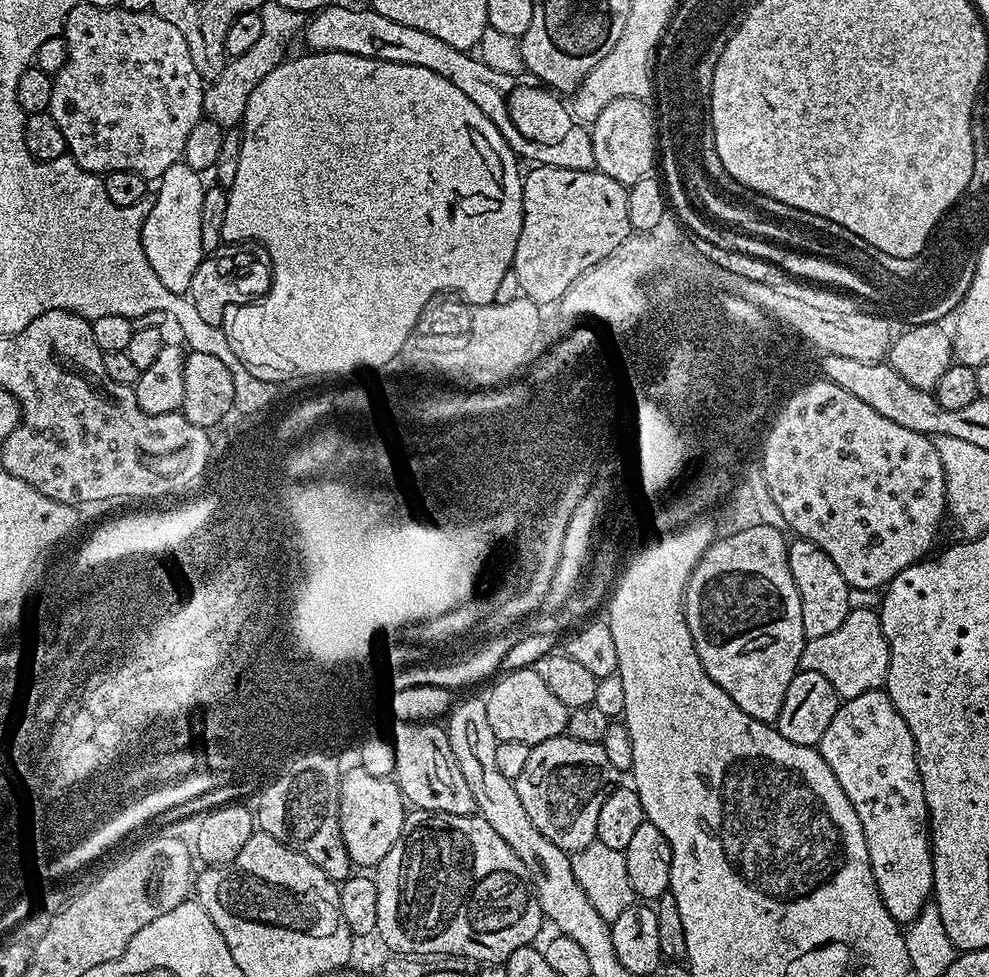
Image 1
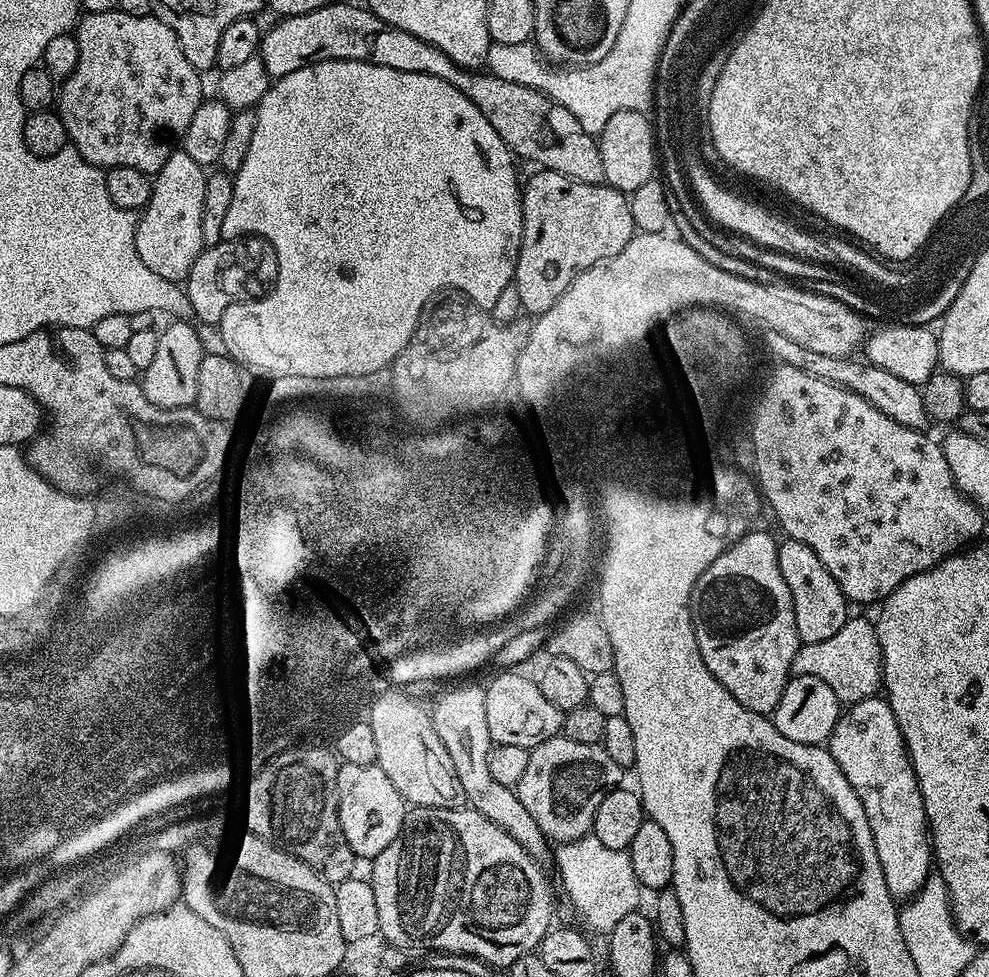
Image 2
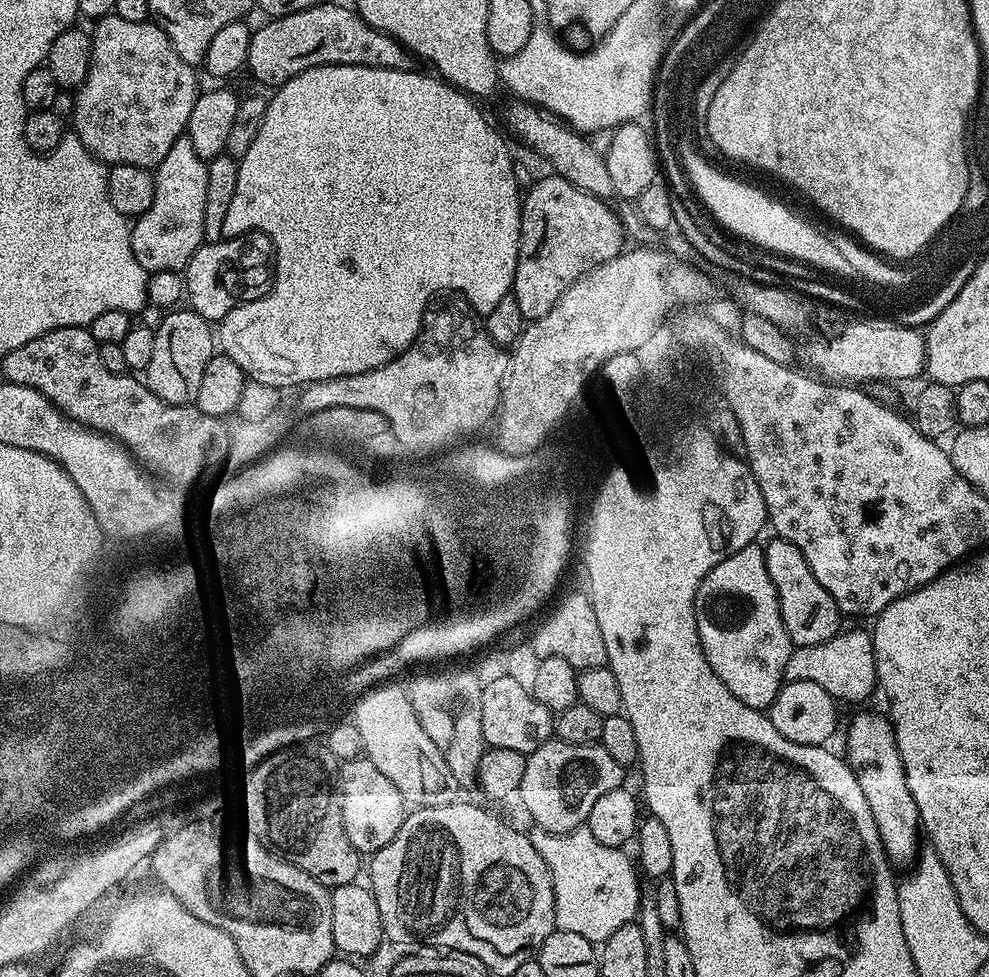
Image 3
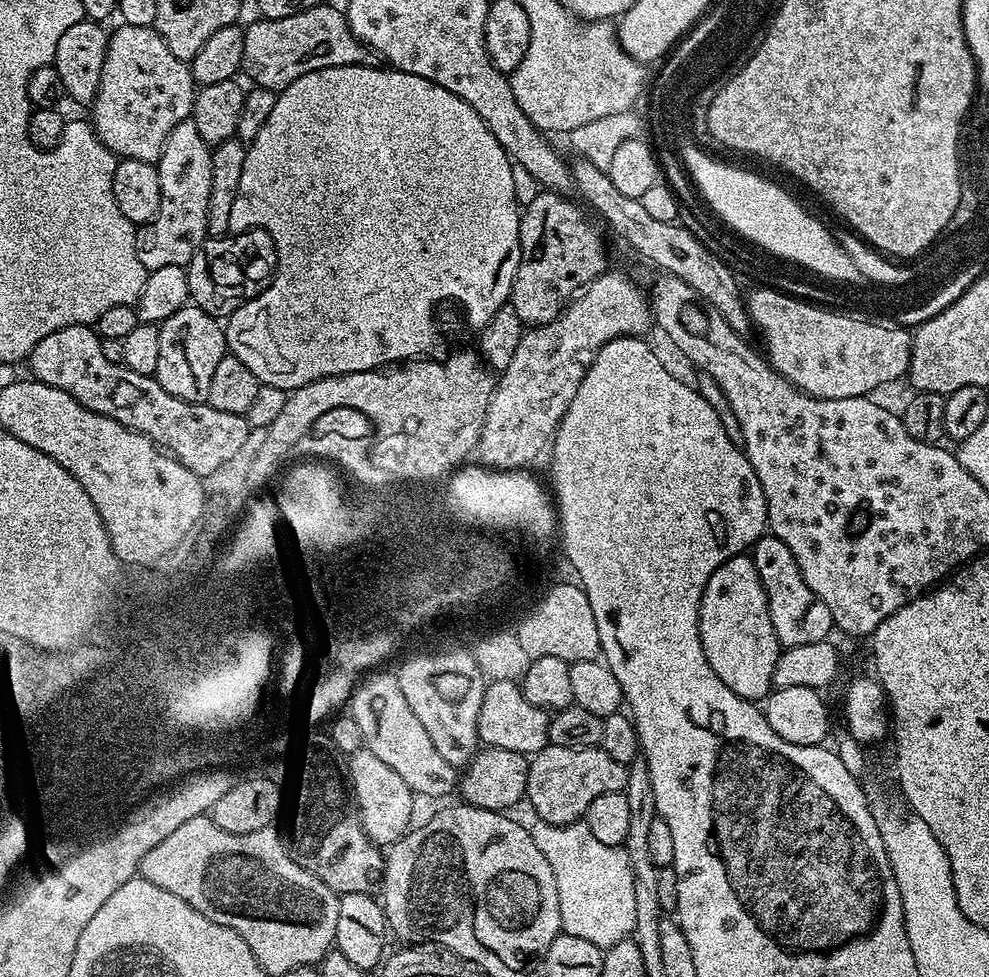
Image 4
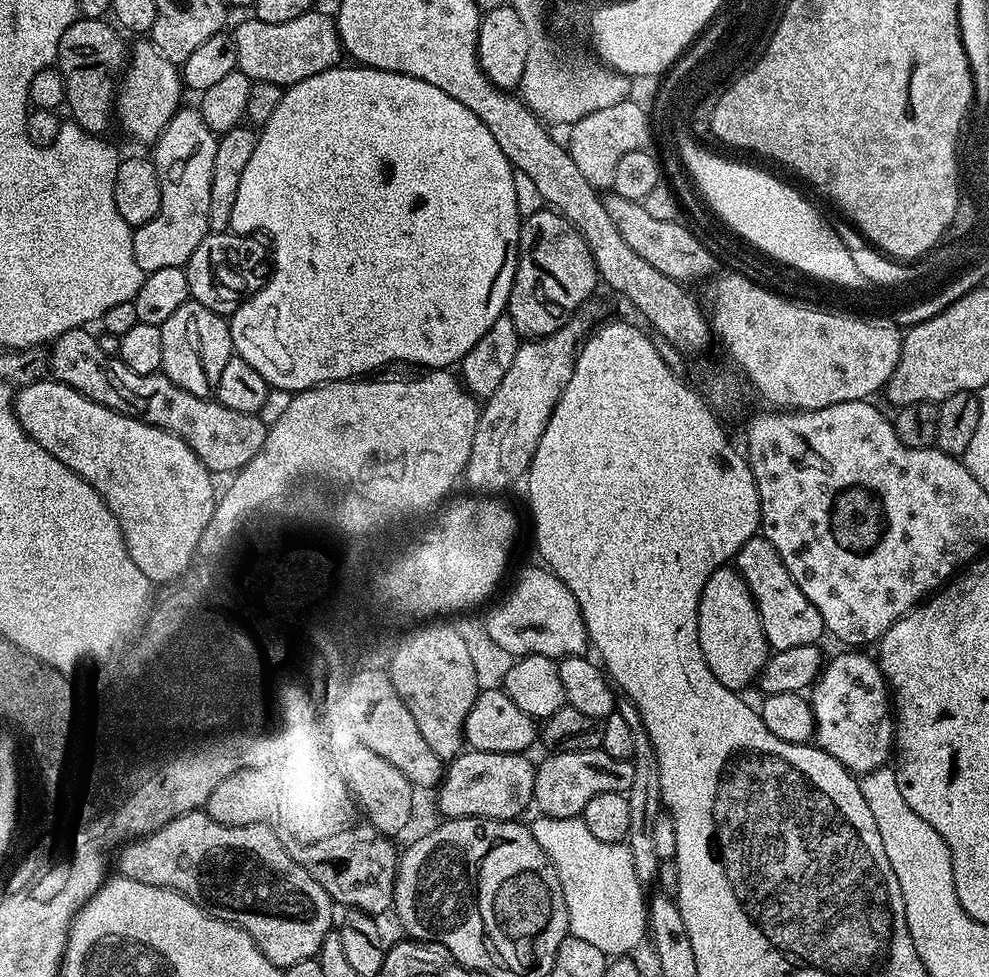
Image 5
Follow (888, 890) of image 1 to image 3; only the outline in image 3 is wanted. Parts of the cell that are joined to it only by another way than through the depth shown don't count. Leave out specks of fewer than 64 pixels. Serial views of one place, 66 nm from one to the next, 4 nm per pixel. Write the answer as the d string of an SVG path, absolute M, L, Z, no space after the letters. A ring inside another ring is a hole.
M876 712L858 713L848 728L846 759L858 778L858 786L862 786L862 794L866 794L866 802L870 802L870 814L874 814L884 853L893 865L911 865L921 847L920 840L922 844L922 825L914 794L910 794L910 786L906 783L906 770L898 754L891 719Z

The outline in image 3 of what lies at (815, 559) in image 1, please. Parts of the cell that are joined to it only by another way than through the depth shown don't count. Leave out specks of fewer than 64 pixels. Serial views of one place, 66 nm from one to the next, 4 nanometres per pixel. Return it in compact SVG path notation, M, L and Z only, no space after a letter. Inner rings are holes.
M772 538L769 544L763 545L766 558L766 570L770 570L770 582L778 590L778 602L782 610L782 622L786 626L786 634L792 639L795 647L818 646L841 631L842 613L840 607L830 598L830 590L814 578L814 570L806 564L802 550L794 546L794 542Z

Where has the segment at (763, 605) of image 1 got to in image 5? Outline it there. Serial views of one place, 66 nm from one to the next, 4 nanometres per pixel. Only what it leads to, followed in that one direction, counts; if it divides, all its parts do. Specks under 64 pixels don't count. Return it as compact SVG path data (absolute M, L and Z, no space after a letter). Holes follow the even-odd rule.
M725 566L714 570L702 590L698 606L698 642L706 658L706 666L732 692L743 693L757 683L770 655L768 639L762 630L758 606L746 582L735 567Z

